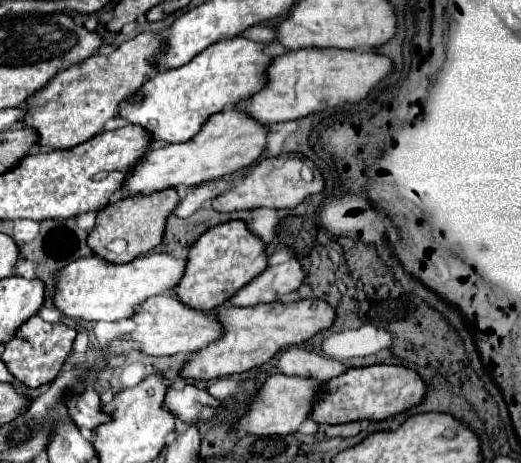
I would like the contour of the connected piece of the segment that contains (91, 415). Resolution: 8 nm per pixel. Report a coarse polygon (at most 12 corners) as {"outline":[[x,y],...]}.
{"outline":[[94,390],[68,396],[68,416],[78,428],[96,428],[110,418]]}

